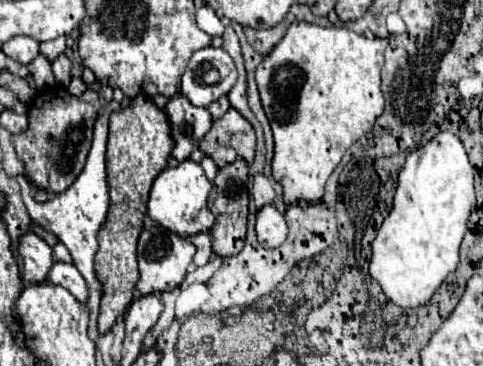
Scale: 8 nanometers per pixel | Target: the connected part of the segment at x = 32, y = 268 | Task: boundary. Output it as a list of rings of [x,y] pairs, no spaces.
[[[27,231],[19,237],[19,257],[23,259],[23,273],[25,279],[31,283],[43,283],[47,277],[47,271],[55,263],[51,257],[51,247],[37,237],[35,233]]]

